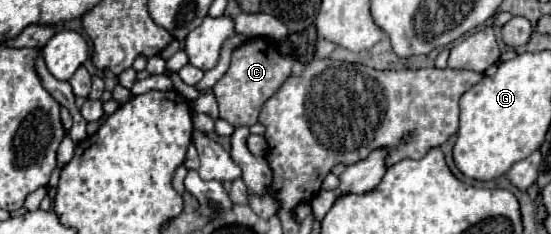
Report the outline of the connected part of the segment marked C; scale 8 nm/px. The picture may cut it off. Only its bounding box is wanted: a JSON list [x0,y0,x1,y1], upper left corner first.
[212,37,296,127]

